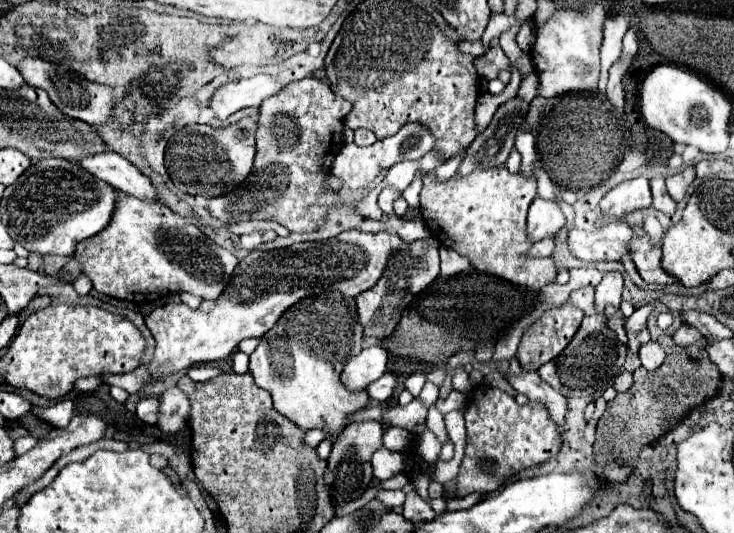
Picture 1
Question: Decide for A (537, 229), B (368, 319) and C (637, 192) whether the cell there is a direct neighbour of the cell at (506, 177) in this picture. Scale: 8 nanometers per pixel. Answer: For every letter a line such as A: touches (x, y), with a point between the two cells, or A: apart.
A: touches (526, 221)
B: touches (434, 239)
C: apart

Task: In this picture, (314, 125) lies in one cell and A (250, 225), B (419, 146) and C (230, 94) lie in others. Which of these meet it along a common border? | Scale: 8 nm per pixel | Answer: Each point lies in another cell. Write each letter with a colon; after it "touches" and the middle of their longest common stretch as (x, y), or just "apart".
A: touches (267, 219)
B: touches (334, 157)
C: touches (264, 100)

